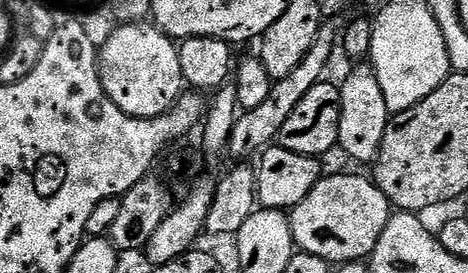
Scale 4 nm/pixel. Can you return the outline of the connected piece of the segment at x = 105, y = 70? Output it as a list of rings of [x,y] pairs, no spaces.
[[[151,22],[119,24],[116,29],[116,32],[98,49],[99,77],[105,86],[105,94],[109,94],[109,98],[113,98],[115,105],[130,116],[151,120],[155,116],[163,115],[174,106],[175,101],[185,91],[185,81],[181,74],[181,62],[176,41],[166,36]]]

